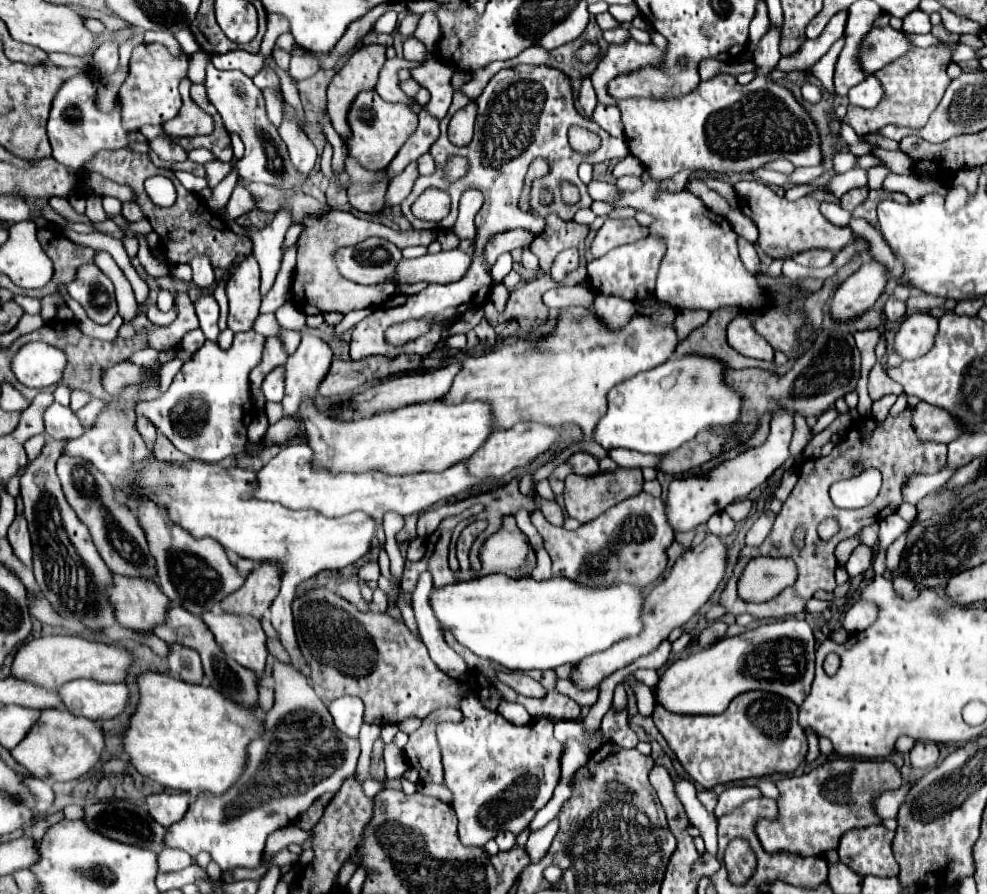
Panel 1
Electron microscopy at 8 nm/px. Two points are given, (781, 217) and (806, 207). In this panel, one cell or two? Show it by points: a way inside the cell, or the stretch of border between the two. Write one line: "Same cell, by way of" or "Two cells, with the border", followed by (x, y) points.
Same cell, by way of (796, 219)

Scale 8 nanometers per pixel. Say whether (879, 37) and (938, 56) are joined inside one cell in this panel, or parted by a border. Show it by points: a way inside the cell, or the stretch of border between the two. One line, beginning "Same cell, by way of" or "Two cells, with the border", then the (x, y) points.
Two cells, with the border (873, 74), (884, 68), (884, 66), (907, 55), (915, 47)

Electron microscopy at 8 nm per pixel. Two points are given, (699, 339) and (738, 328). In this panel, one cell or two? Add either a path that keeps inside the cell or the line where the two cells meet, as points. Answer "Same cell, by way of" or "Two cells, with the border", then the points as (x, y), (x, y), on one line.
Two cells, with the border (742, 312), (728, 324), (728, 344), (742, 356), (773, 361)

